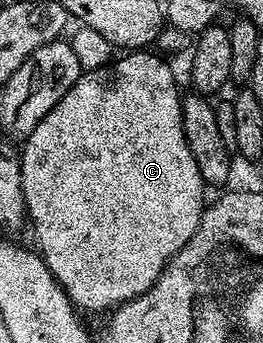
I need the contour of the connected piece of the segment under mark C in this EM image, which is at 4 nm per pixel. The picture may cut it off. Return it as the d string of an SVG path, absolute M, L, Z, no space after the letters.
M128 51L117 59L113 65L104 65L101 69L81 72L80 78L58 99L58 103L48 112L46 119L34 127L34 131L23 138L20 154L20 178L24 188L24 207L27 220L32 221L36 232L38 252L44 258L46 267L54 279L64 288L64 293L77 310L104 309L111 310L124 301L134 299L147 291L162 275L172 256L180 250L194 235L200 217L206 208L204 192L206 186L202 175L198 175L198 163L190 155L190 146L186 143L186 131L182 131L182 89L176 86L176 77L172 69L163 61L163 56L152 51Z

